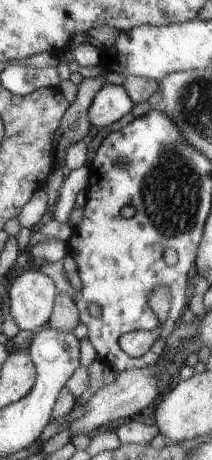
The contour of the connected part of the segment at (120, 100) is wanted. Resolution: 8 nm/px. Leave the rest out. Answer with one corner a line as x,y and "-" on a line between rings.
106,83
93,98
88,118
92,127
95,125
101,130
131,112
133,106
125,87

